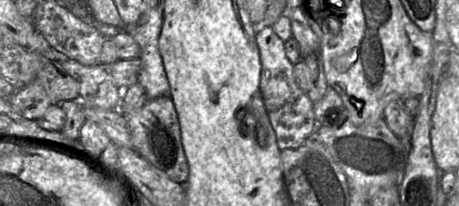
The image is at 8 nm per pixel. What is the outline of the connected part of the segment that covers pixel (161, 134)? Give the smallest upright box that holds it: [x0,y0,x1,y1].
[123,95,189,182]

